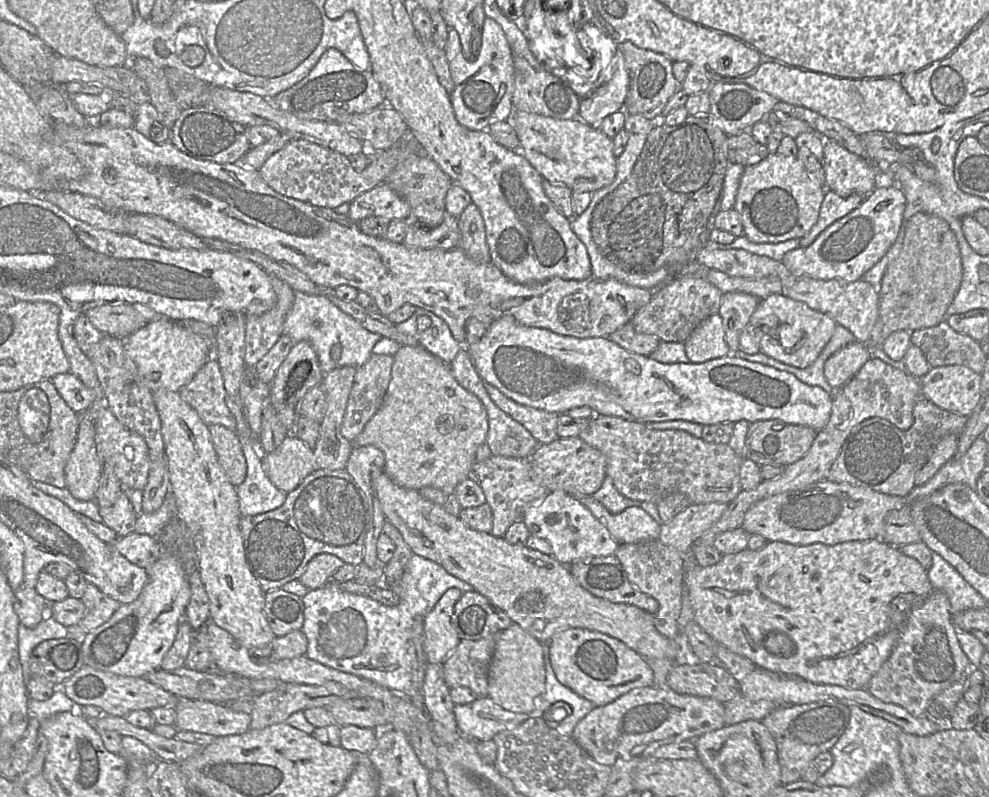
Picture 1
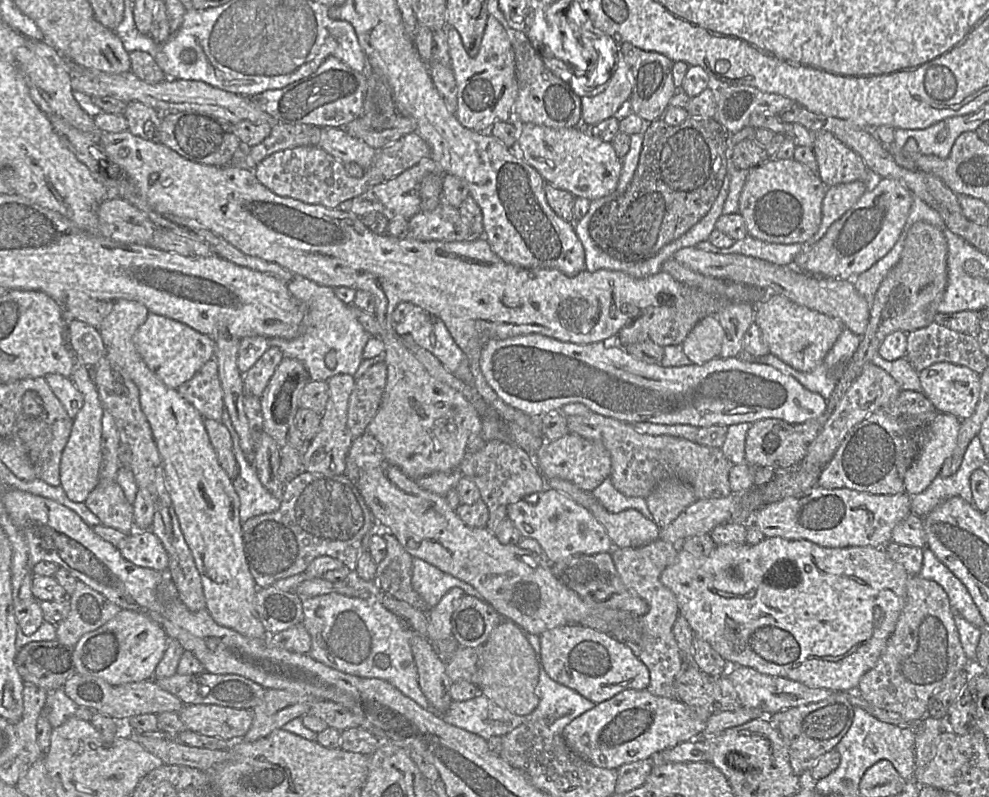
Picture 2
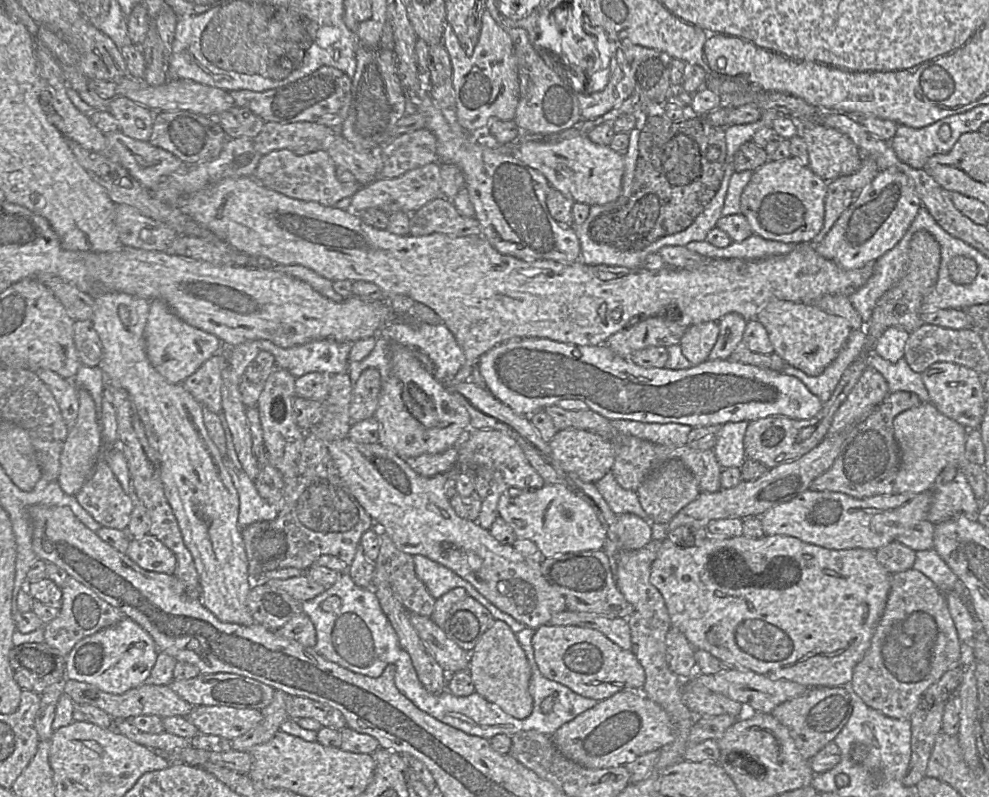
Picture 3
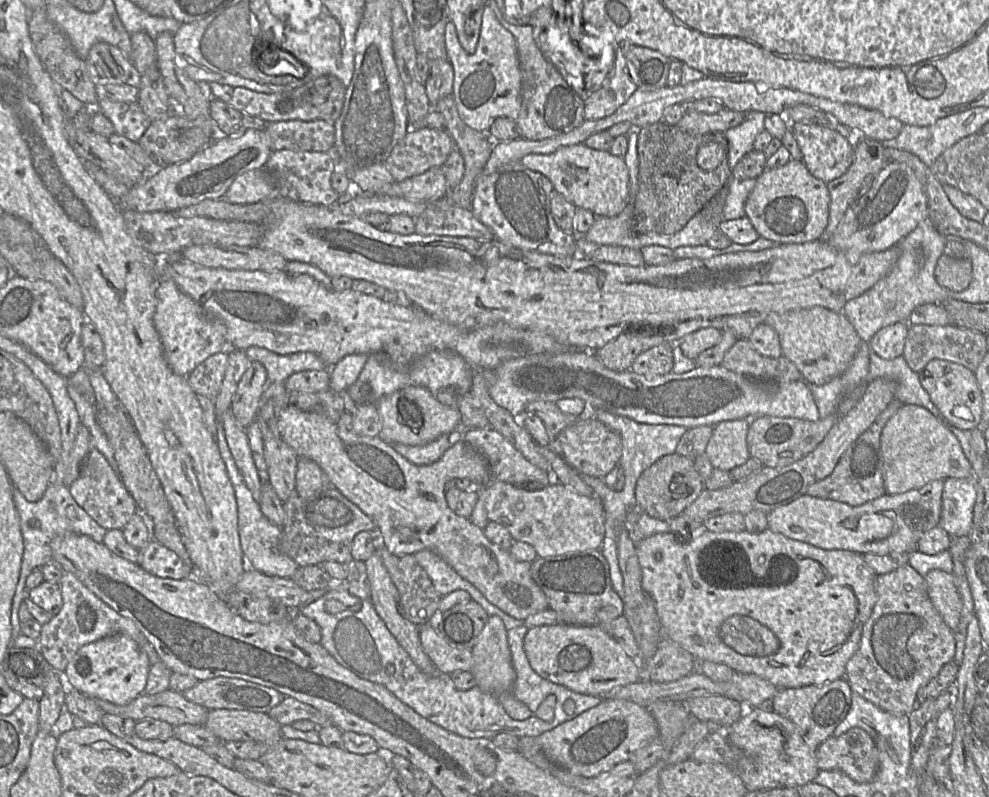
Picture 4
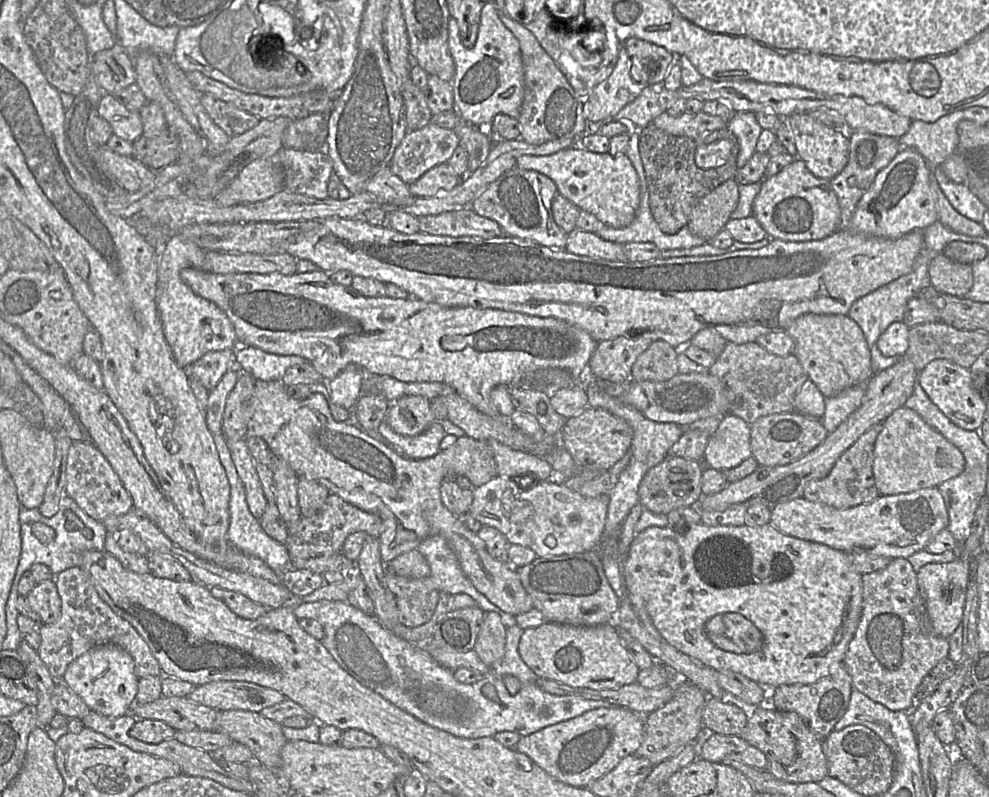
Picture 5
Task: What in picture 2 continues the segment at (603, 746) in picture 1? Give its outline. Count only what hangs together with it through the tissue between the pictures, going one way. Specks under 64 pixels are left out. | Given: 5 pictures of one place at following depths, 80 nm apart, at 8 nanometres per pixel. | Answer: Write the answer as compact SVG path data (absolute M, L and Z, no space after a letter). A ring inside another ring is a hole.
M647 689L625 690L575 718L564 728L562 737L570 750L594 766L618 769L624 764L656 757L668 748L699 738L711 715L708 710L688 706L678 698L658 697Z

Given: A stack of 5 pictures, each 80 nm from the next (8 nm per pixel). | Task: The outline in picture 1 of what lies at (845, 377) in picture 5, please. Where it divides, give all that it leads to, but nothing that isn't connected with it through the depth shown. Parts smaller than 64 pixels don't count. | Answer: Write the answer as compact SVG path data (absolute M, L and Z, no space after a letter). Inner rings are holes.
M783 294L760 300L750 317L760 352L784 364L804 369L817 359L831 339L837 322L829 315L810 308Z

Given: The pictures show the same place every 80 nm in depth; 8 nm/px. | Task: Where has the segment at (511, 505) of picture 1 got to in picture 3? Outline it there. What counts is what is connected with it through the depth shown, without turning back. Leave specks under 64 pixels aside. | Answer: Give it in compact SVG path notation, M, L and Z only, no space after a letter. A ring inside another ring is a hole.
M470 429L469 439L458 448L457 466L462 474L467 474L474 483L475 493L481 501L481 511L476 523L487 530L499 518L498 502L504 492L510 488L538 490L546 485L527 460L520 445L496 430Z

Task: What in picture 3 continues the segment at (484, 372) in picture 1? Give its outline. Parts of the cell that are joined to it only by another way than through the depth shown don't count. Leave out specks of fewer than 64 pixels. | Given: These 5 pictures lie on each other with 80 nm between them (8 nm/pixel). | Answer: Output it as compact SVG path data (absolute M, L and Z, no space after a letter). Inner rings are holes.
M521 338L513 339L501 343L482 355L478 362L478 369L481 375L483 386L501 403L508 406L515 413L529 417L531 414L543 410L552 405L557 405L561 400L576 399L585 402L589 409L609 420L632 420L642 423L680 423L691 427L704 427L710 425L723 425L728 422L755 421L769 416L785 416L792 419L808 420L817 415L823 407L820 399L810 392L810 390L799 379L765 368L753 365L726 360L707 360L687 369L671 370L664 368L644 368L636 365L630 358L624 358L615 354L605 344L596 346L581 346L575 344L562 343L544 338Z

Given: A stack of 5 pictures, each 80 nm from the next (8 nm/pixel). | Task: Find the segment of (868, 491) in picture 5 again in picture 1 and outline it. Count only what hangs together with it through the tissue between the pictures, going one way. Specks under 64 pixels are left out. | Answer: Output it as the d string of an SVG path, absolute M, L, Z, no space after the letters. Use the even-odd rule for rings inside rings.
M924 396L916 401L913 417L913 425L908 430L900 430L880 417L866 419L855 426L826 480L846 482L905 499L915 486L915 475L926 464L935 446L948 435L959 436L967 422L967 417L943 410Z

